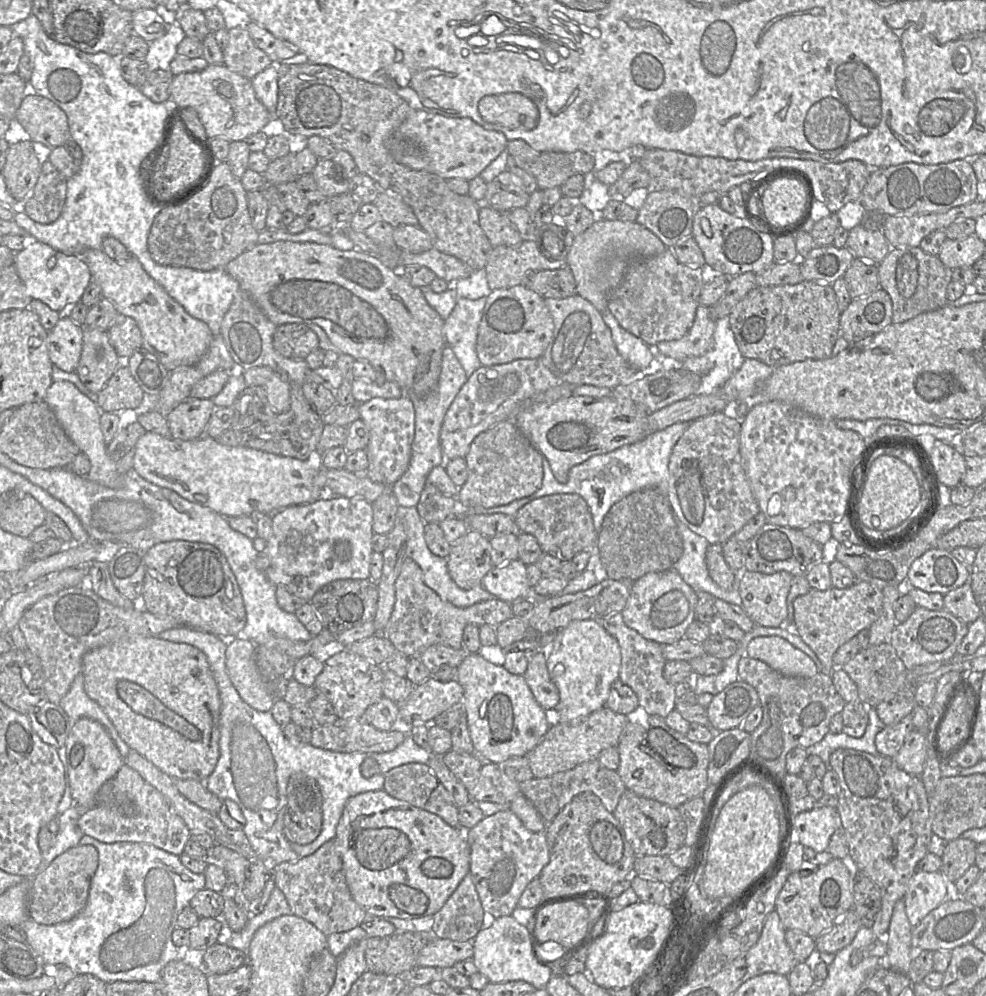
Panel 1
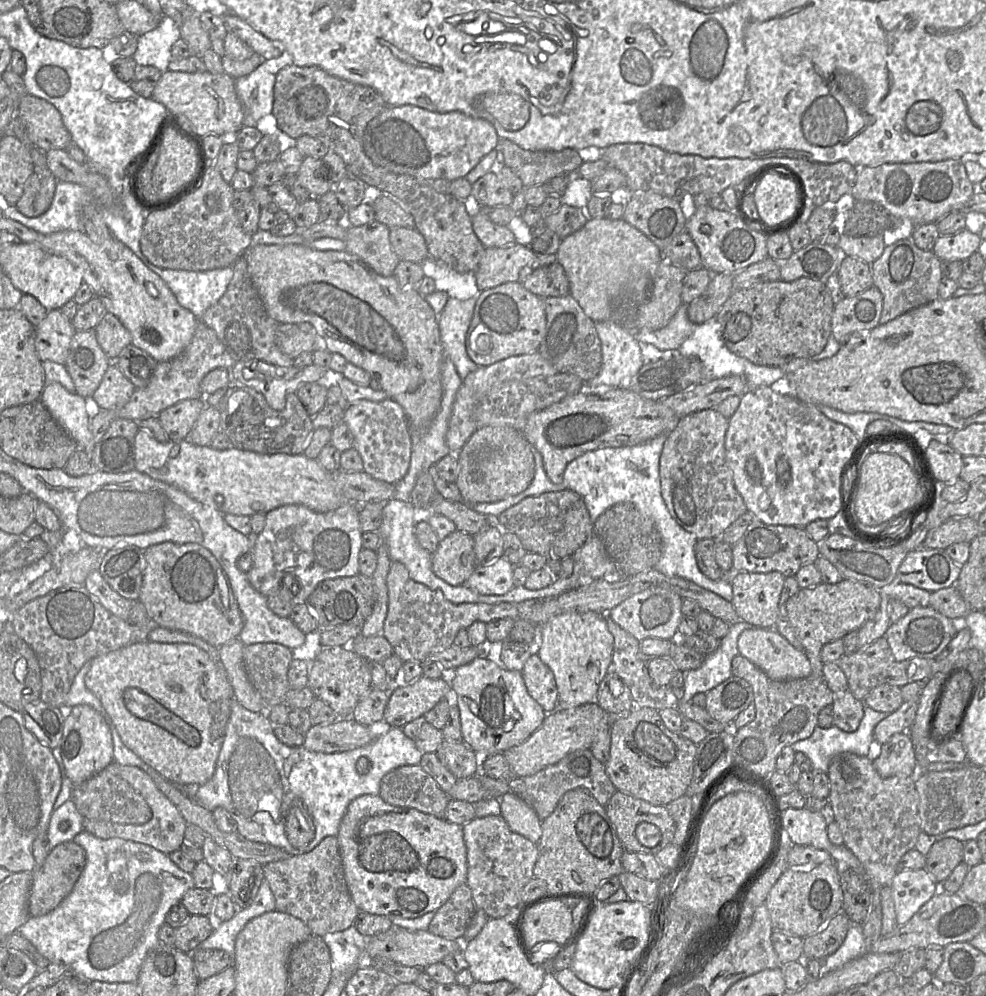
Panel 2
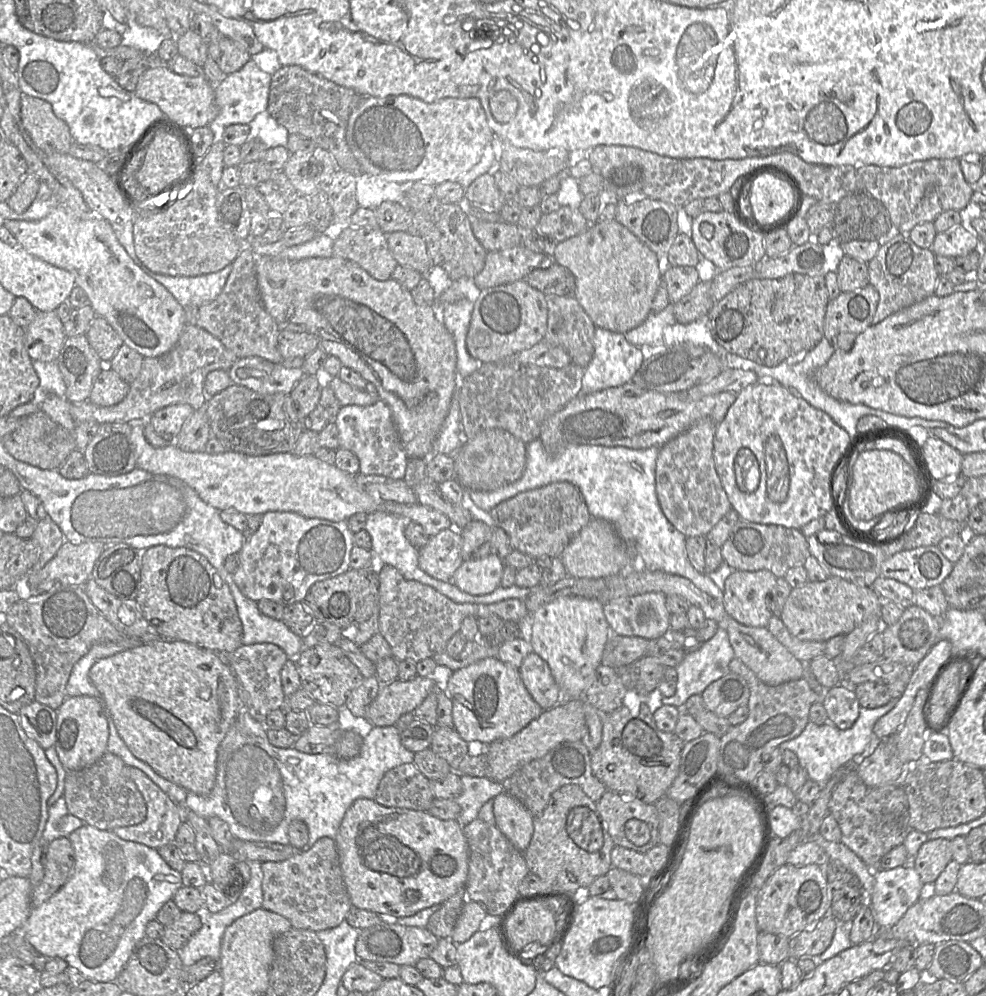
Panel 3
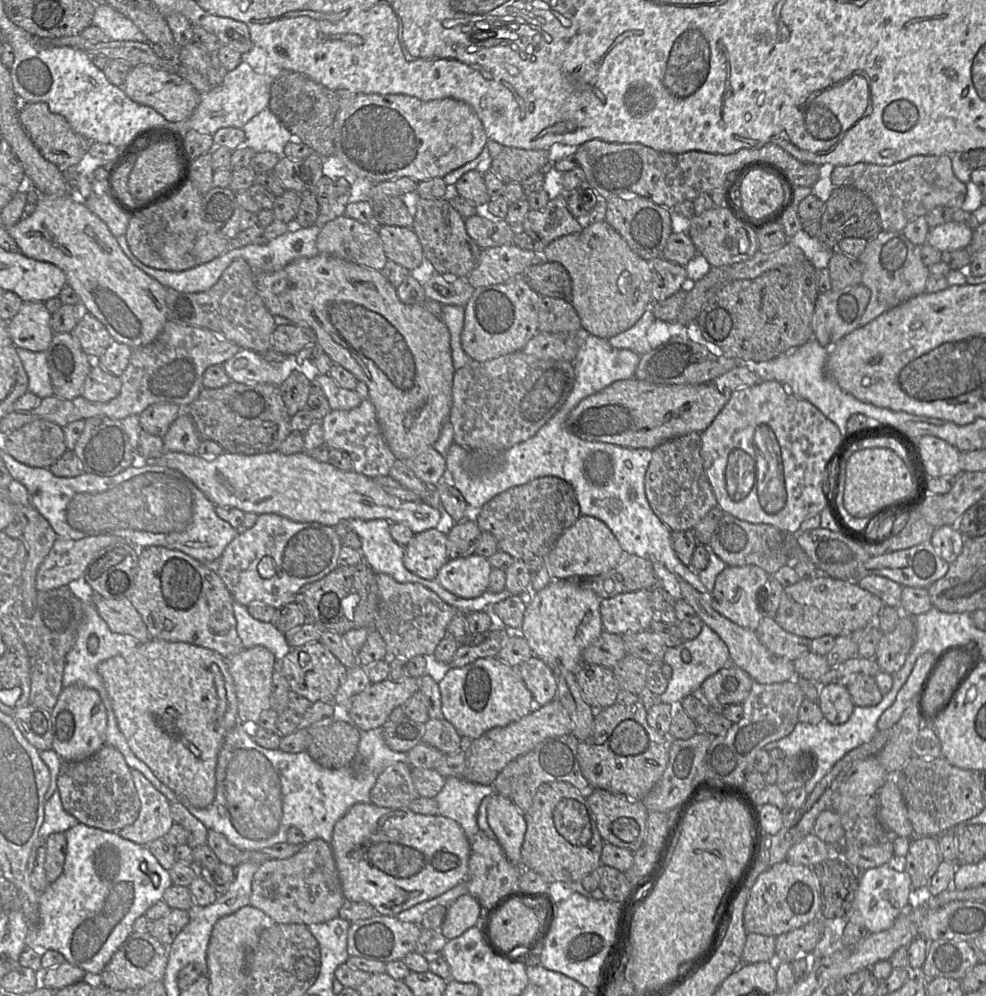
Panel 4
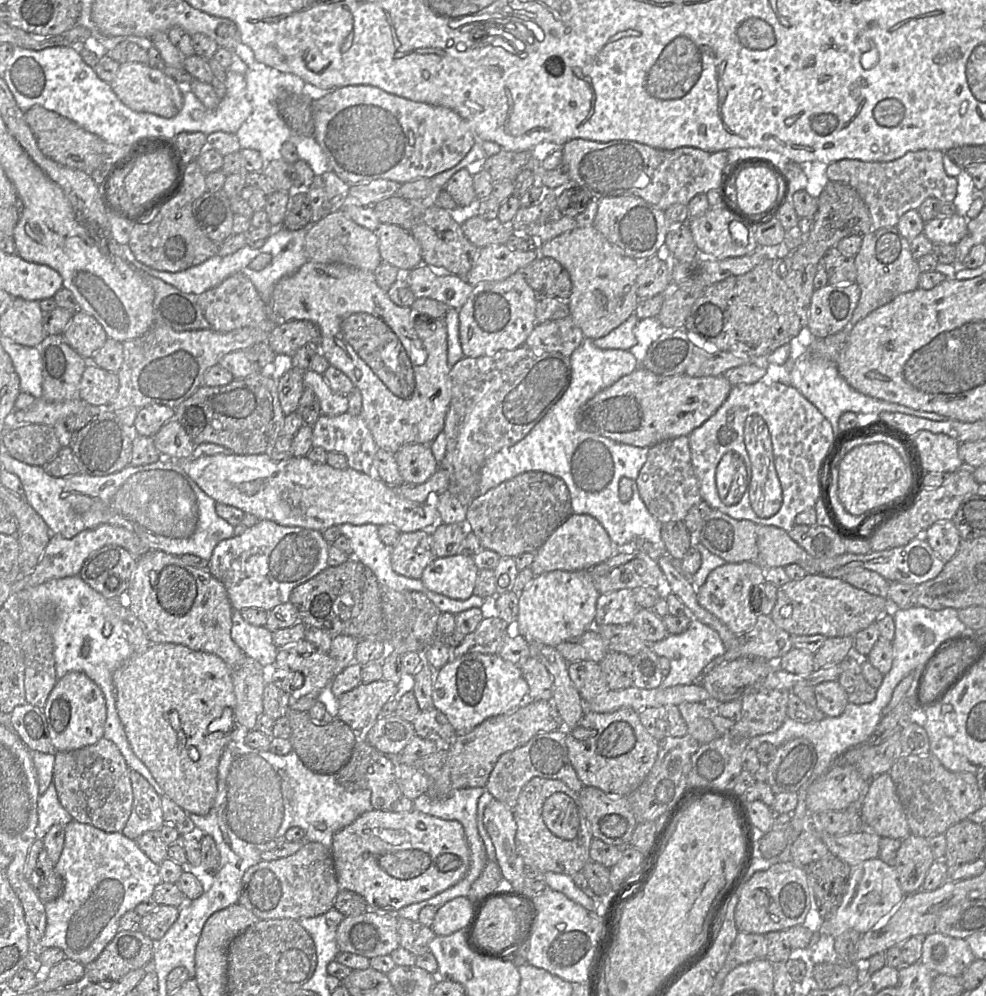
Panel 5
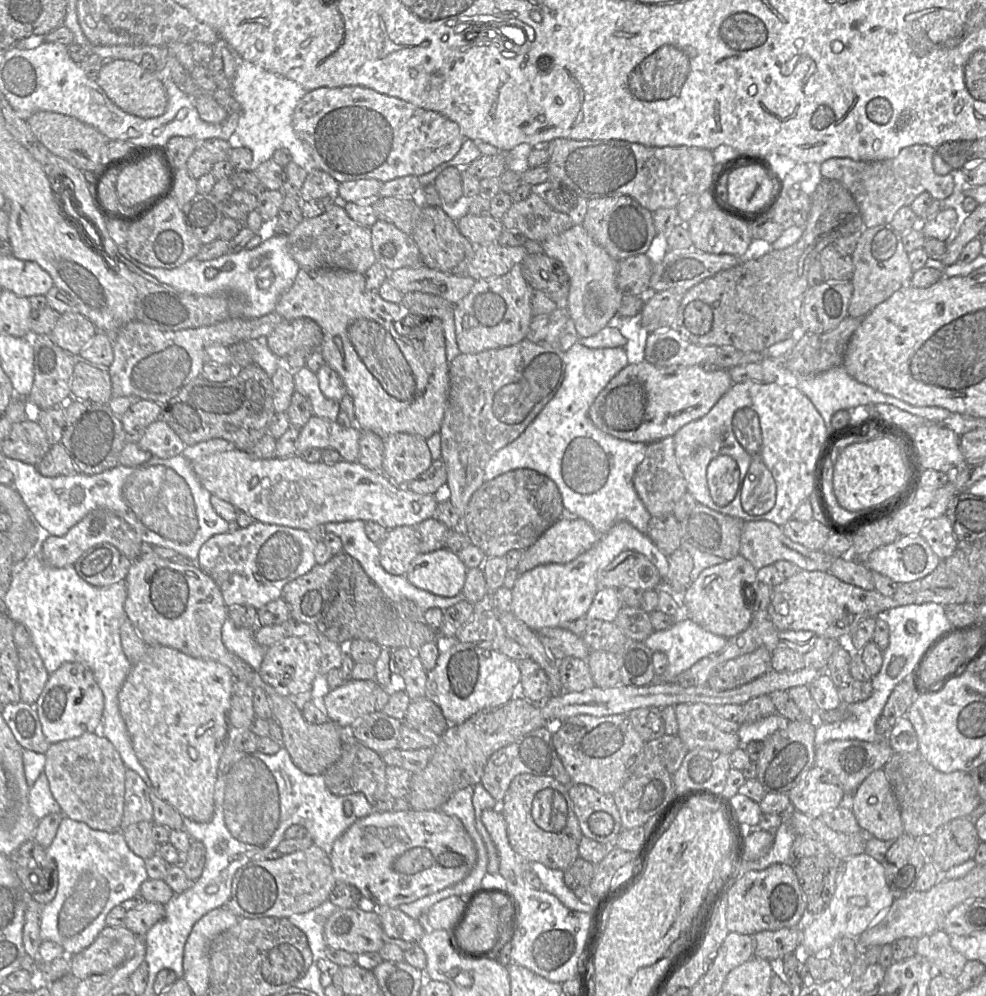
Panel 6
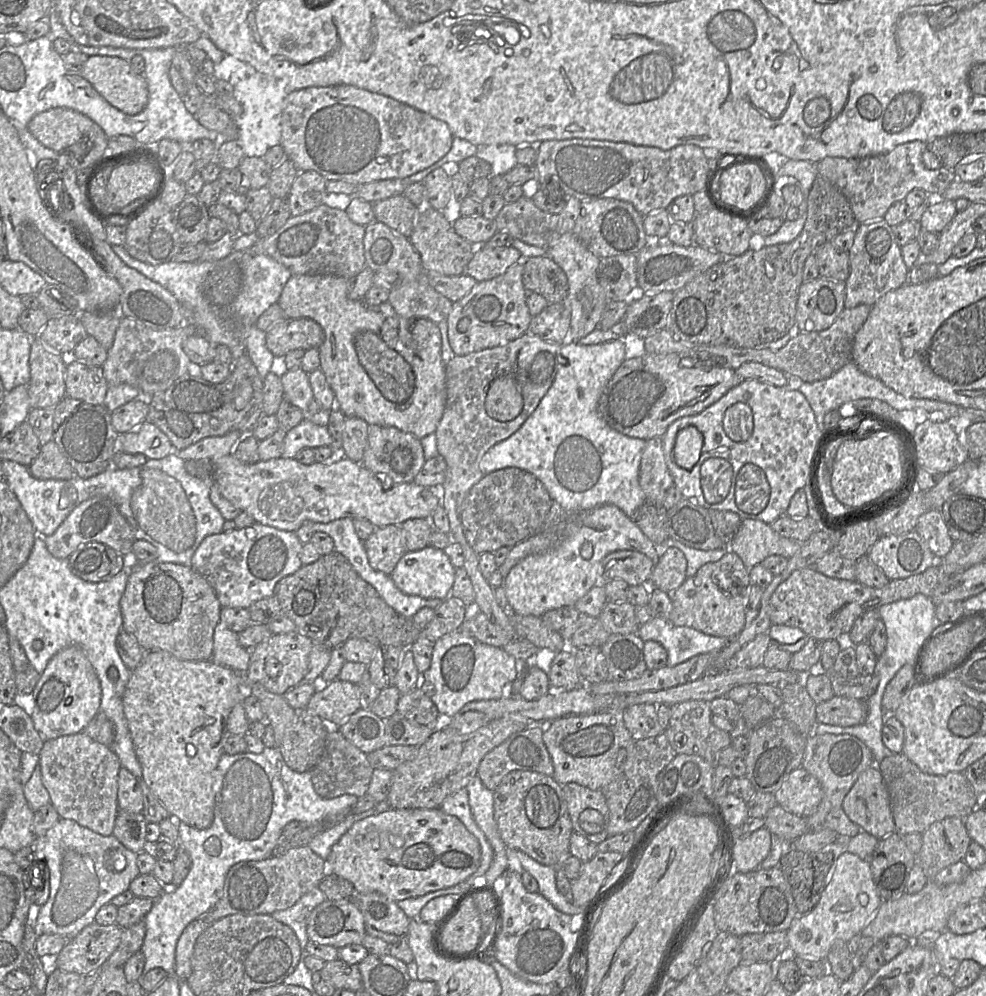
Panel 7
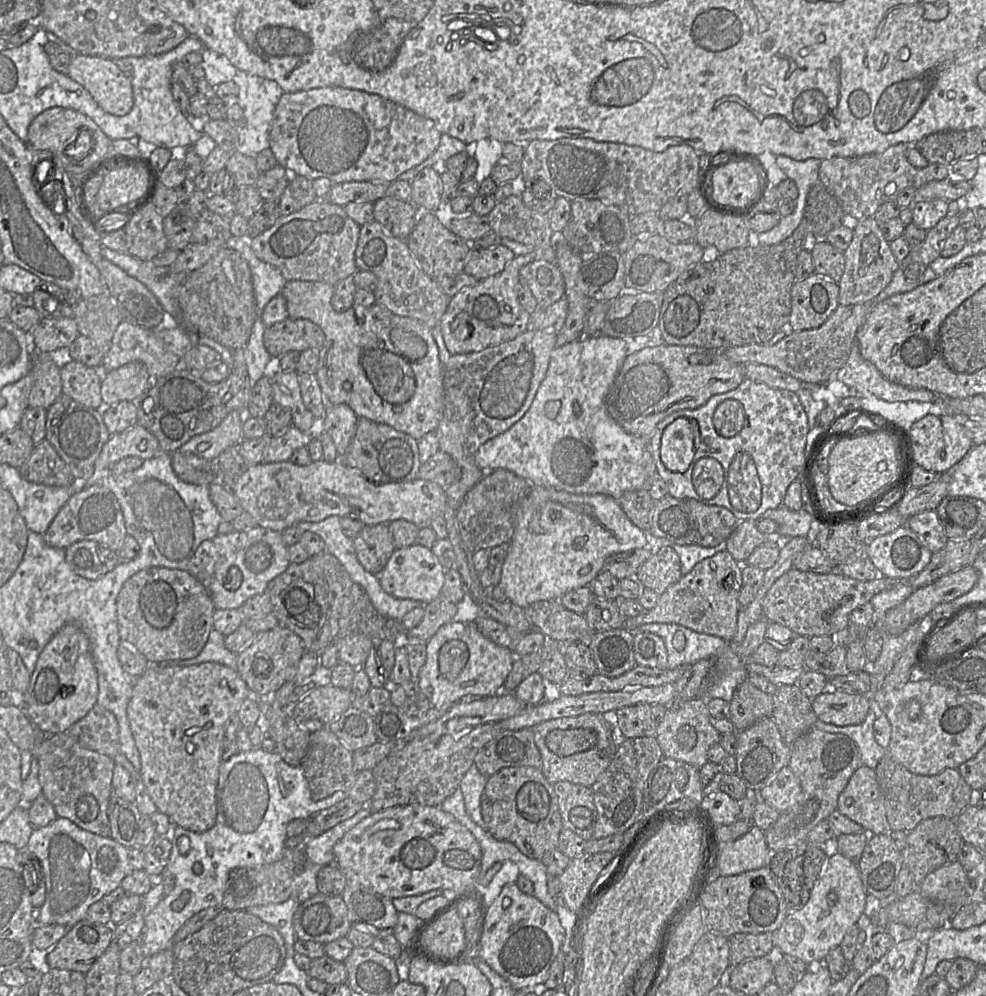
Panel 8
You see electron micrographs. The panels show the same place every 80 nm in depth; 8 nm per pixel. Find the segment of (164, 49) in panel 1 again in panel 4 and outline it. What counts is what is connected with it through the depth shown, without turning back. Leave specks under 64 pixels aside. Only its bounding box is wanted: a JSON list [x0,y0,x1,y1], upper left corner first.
[92,4,148,43]

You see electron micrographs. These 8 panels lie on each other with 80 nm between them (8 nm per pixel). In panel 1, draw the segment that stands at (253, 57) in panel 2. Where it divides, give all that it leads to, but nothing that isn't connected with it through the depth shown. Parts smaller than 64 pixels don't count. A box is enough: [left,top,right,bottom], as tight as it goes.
[223,27,272,79]

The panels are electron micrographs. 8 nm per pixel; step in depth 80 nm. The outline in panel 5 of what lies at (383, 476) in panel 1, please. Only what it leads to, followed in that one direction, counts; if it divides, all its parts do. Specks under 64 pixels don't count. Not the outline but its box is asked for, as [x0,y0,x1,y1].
[312,412,379,477]

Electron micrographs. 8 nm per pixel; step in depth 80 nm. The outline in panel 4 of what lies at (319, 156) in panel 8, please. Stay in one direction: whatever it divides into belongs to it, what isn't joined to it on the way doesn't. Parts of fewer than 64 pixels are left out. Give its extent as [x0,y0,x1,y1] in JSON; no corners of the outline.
[335,94,488,183]

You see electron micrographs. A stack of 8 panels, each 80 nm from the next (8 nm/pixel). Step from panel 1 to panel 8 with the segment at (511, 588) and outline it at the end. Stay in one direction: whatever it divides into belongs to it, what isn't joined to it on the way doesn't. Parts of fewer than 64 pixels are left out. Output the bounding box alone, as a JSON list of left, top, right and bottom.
[376,544,445,604]

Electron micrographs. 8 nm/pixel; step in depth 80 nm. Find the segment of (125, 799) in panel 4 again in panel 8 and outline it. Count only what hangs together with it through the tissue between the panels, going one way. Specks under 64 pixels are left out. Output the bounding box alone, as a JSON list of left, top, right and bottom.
[37,733,114,837]

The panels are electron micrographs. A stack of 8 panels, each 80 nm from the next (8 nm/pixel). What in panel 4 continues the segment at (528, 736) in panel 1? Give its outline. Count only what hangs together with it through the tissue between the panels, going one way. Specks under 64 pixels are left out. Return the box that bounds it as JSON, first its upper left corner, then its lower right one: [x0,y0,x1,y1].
[438,658,536,742]

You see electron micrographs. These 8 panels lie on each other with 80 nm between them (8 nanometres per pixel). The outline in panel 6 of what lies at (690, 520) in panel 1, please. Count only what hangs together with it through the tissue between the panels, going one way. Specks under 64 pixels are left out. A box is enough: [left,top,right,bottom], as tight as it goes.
[633,437,687,516]

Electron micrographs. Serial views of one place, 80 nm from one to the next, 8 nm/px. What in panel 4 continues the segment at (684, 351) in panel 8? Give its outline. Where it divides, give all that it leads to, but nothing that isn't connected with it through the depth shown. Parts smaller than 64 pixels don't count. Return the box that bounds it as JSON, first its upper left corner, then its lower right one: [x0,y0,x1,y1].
[566,377,732,449]

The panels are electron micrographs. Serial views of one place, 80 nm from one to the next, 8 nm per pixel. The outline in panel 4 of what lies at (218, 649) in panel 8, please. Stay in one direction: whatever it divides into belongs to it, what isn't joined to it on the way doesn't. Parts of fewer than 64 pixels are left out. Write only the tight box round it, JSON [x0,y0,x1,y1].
[233,601,291,663]

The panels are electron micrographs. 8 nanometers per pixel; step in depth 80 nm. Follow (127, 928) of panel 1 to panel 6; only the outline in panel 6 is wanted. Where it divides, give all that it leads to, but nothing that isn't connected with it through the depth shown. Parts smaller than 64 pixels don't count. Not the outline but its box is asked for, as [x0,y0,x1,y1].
[40,817,149,956]

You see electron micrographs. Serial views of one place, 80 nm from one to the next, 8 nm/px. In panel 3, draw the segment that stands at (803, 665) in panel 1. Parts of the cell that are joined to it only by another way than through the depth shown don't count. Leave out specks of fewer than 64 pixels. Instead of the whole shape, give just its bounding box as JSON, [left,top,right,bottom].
[701,602,803,685]

